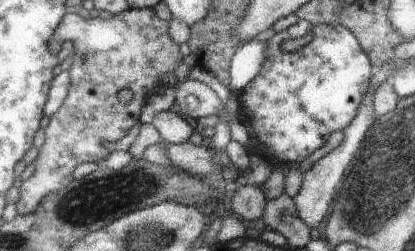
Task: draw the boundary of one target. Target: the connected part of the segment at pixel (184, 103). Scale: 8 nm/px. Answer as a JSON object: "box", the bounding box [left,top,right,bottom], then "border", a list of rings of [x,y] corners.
{"box":[177,79,222,122],"border":[[[189,79],[177,87],[177,101],[182,113],[194,122],[200,117],[220,115],[222,100],[213,89],[198,80]]]}

